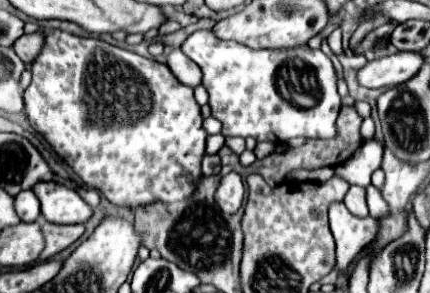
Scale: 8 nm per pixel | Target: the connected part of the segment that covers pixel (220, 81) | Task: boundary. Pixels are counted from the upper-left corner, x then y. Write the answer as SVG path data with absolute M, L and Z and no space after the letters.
M202 29L182 43L182 51L202 69L202 85L210 95L212 117L222 123L222 135L254 137L256 141L272 143L286 143L292 137L336 137L336 117L340 111L340 95L336 91L338 77L332 61L320 49L308 49L306 45L294 49L252 49L238 41L218 39L212 31Z

